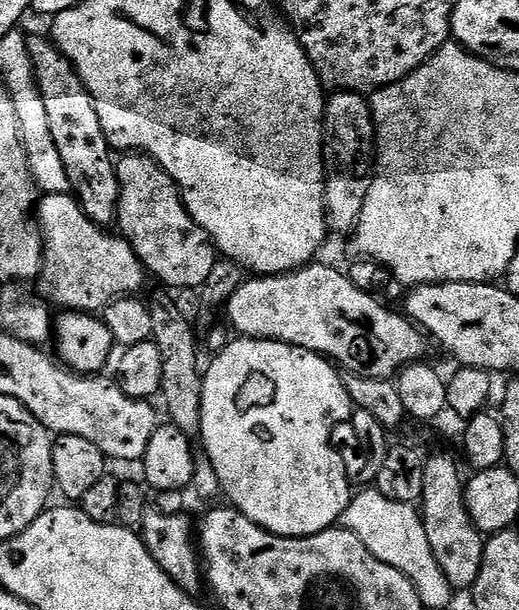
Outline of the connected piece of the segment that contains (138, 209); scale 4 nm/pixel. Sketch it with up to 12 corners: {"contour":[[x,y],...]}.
{"contour":[[143,152],[116,162],[119,233],[173,291],[218,261],[176,181]]}

